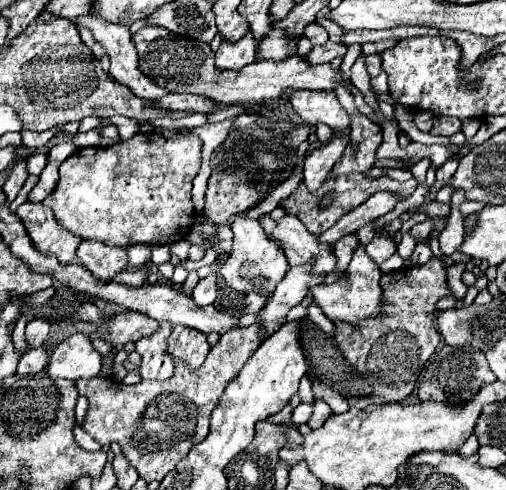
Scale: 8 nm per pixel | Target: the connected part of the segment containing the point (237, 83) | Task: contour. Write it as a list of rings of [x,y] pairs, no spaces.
[[[145,25],[143,29],[139,29],[133,35],[133,45],[137,49],[139,55],[139,71],[143,75],[147,75],[149,79],[159,79],[159,87],[165,87],[169,93],[195,93],[195,95],[207,95],[219,103],[255,103],[255,101],[267,101],[267,99],[275,99],[283,93],[283,89],[293,87],[293,89],[323,89],[323,91],[335,91],[337,83],[341,83],[347,91],[349,89],[349,81],[345,81],[343,71],[331,67],[331,63],[321,63],[321,65],[311,65],[309,61],[305,61],[299,55],[281,59],[281,61],[257,61],[251,63],[247,67],[243,67],[241,71],[227,71],[227,69],[217,69],[215,67],[215,51],[211,49],[209,43],[199,43],[195,39],[181,39],[179,35],[171,35],[167,29],[161,31],[161,27],[151,27]]]

